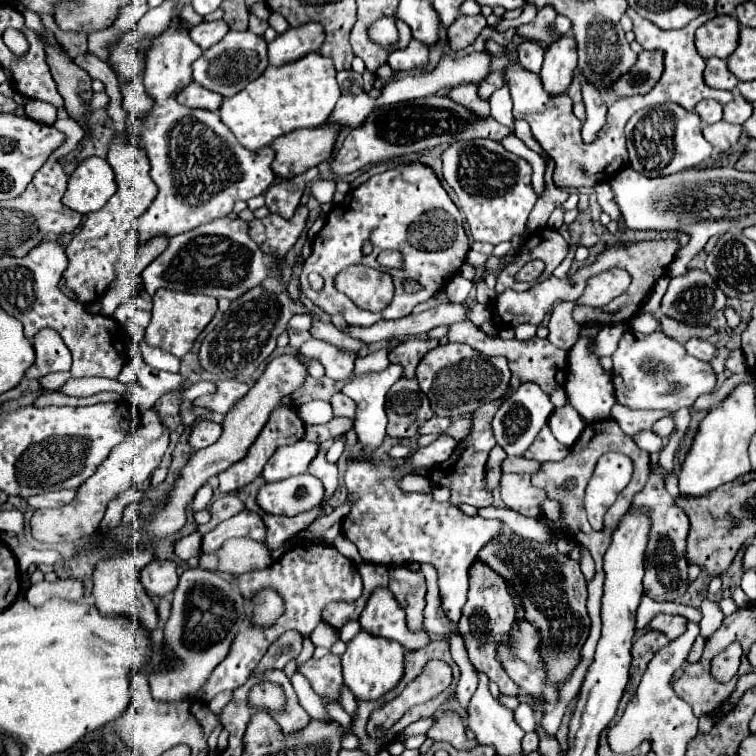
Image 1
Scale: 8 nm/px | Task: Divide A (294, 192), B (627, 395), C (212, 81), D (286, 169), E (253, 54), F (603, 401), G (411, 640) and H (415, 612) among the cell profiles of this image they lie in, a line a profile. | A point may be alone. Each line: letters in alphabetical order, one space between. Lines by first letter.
A
B
C E
D
F
G
H

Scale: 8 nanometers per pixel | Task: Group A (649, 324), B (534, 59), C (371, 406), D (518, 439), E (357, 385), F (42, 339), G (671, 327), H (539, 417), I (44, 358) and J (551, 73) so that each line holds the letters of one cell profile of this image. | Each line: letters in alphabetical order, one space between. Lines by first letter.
A
B
C E
D H
F I
G
J

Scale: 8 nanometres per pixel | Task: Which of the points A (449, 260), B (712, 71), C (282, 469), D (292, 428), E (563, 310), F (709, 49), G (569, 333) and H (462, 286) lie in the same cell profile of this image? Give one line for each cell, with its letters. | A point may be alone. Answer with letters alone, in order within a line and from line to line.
A
B
C
D
E G
F
H

